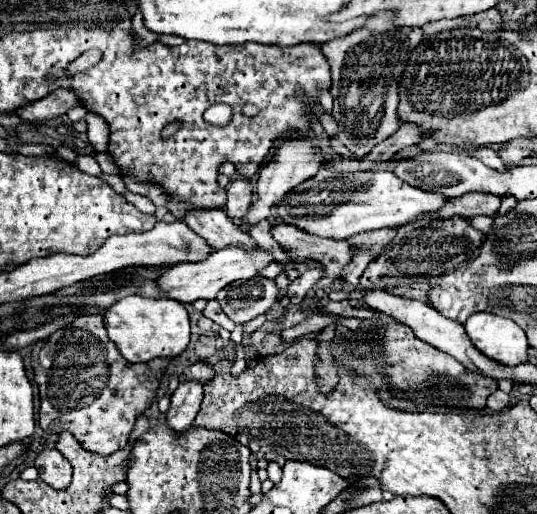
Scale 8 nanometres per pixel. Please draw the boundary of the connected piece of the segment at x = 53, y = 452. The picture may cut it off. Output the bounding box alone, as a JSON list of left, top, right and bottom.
[35,449,71,489]

